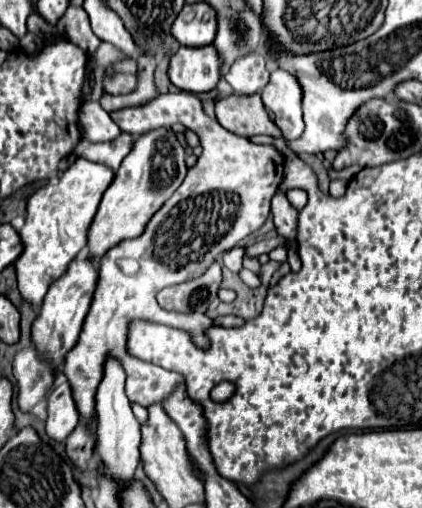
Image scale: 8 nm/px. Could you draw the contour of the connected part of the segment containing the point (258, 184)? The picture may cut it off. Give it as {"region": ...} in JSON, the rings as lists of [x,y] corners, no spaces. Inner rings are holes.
{"region":[[[191,92],[159,94],[153,102],[139,108],[113,112],[111,118],[123,132],[129,132],[133,138],[139,138],[153,128],[183,124],[187,130],[193,130],[199,124],[199,132],[195,134],[199,137],[203,150],[197,164],[189,168],[183,184],[153,216],[153,220],[149,220],[145,232],[137,240],[127,240],[121,242],[117,248],[111,248],[99,262],[97,288],[91,308],[85,316],[79,342],[67,354],[63,364],[63,374],[67,376],[67,382],[71,386],[81,422],[85,422],[89,428],[95,426],[95,392],[99,382],[103,380],[105,362],[111,356],[125,368],[125,394],[131,402],[141,404],[143,408],[161,404],[173,394],[177,386],[185,382],[181,374],[171,374],[159,366],[131,358],[125,352],[127,324],[133,318],[157,320],[157,324],[167,324],[187,332],[199,348],[209,348],[209,338],[205,332],[213,326],[213,320],[206,314],[167,312],[157,304],[155,296],[159,290],[163,290],[163,286],[173,286],[203,276],[219,254],[225,254],[245,236],[257,232],[269,216],[271,198],[277,192],[283,170],[283,156],[275,146],[251,144],[247,138],[229,132],[216,118],[210,118],[203,111],[201,100]],[[199,196],[211,198],[211,208],[207,210],[207,220],[203,220],[203,224],[193,224],[193,214],[187,214],[187,202]],[[121,260],[133,260],[137,262],[137,268],[133,272],[127,272],[119,266]]]}

